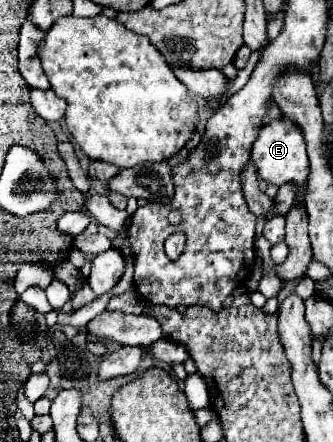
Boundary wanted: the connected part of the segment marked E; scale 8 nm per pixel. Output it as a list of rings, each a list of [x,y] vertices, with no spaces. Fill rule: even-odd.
[[[288,117],[268,121],[260,129],[256,141],[252,143],[252,161],[256,165],[258,177],[264,179],[266,183],[272,183],[276,187],[282,187],[286,183],[294,183],[296,185],[296,205],[304,203],[304,195],[306,195],[306,187],[308,187],[306,181],[308,181],[308,173],[310,173],[310,161],[308,161],[304,133],[294,121],[290,121]]]

